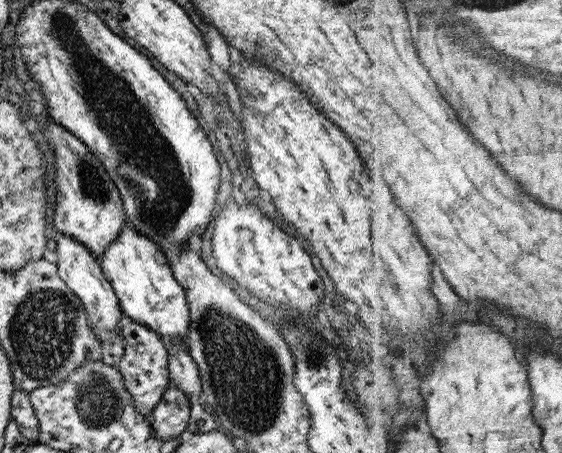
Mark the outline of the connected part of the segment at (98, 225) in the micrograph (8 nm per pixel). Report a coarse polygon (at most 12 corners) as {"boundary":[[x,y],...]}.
{"boundary":[[46,114],[53,229],[101,262],[126,221],[88,147]]}

